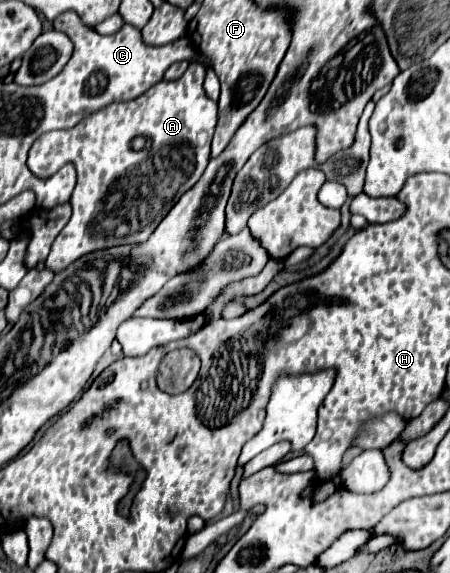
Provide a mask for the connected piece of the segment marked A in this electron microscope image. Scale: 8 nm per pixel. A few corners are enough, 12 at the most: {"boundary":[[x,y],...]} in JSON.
{"boundary":[[190,63],[34,141],[74,163],[46,267],[144,243],[210,161],[218,103]]}

